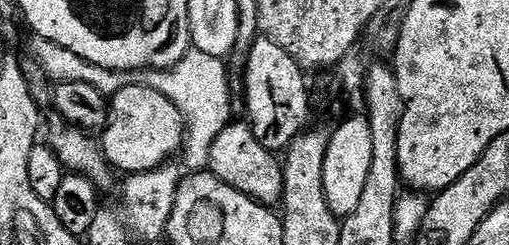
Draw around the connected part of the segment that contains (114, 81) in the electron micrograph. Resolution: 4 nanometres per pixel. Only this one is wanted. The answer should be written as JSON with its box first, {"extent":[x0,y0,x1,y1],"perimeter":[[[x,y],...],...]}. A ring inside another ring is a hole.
{"extent":[30,36,233,172],"perimeter":[[[38,36],[30,39],[35,49],[38,65],[44,75],[52,83],[81,80],[81,84],[93,84],[97,92],[104,94],[108,100],[121,88],[126,86],[148,86],[161,96],[173,100],[177,112],[181,112],[185,127],[185,141],[181,151],[182,165],[191,172],[203,172],[209,167],[209,152],[213,148],[213,140],[233,121],[231,114],[231,78],[227,75],[227,62],[217,56],[209,56],[206,52],[190,49],[175,66],[164,70],[110,70],[101,68],[101,64],[89,64],[89,60],[81,60],[77,52],[69,52],[69,48],[61,48],[61,44],[53,44]]]}

